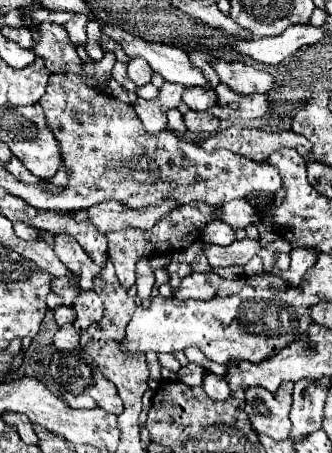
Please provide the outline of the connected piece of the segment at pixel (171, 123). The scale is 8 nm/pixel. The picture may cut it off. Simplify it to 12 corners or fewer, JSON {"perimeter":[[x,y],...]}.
{"perimeter":[[176,108],[168,114],[168,130],[182,136],[184,118]]}

